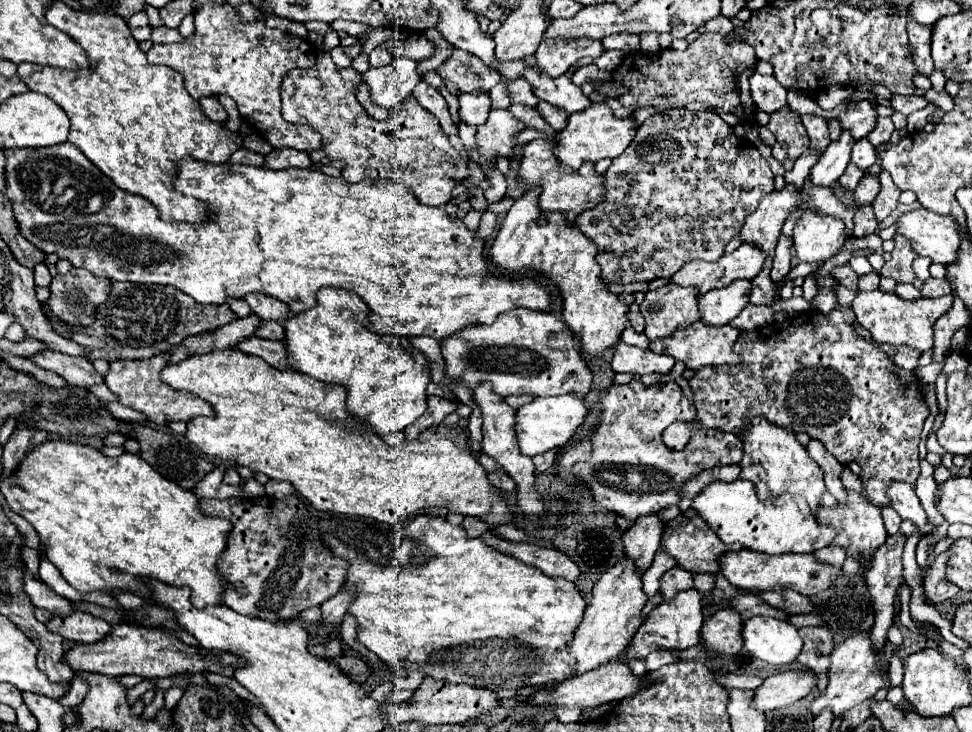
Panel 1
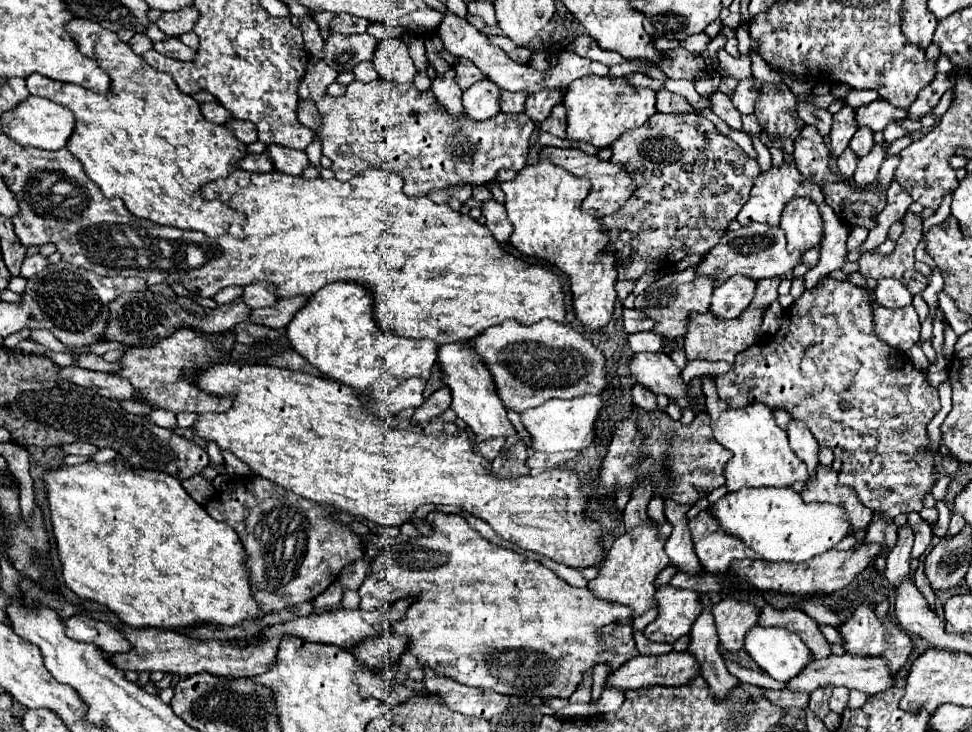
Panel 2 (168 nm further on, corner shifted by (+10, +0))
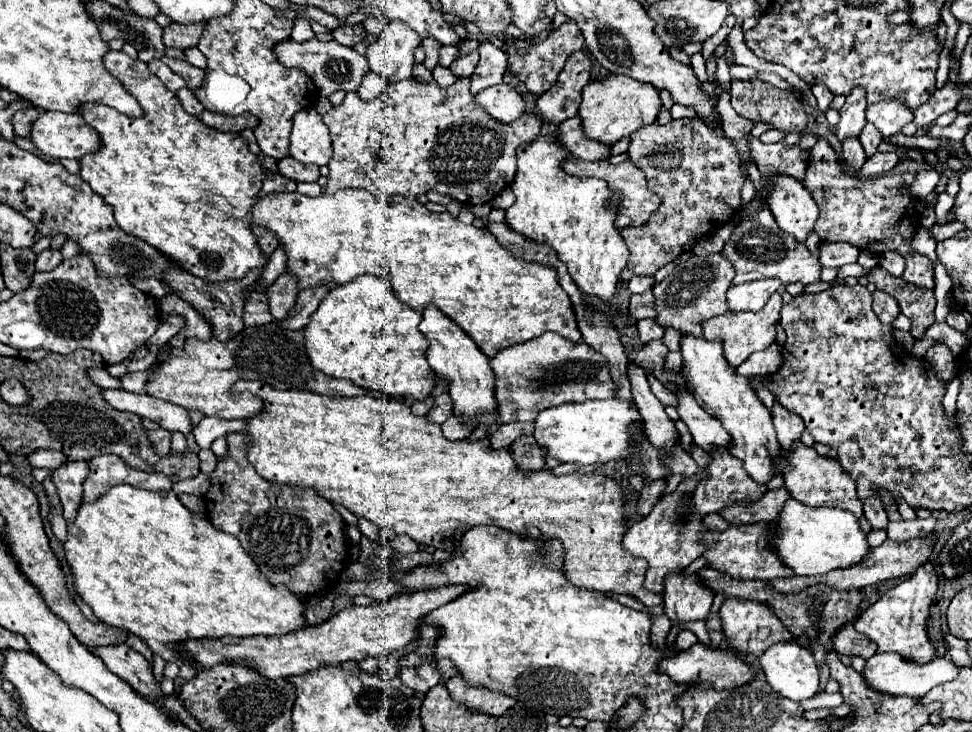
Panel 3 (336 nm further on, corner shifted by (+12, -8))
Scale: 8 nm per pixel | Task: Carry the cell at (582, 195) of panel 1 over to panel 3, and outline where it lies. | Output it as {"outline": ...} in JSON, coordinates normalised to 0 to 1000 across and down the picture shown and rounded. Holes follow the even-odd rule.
{"outline":[[[591,219],[591,221],[580,221],[580,232],[584,238],[591,240],[611,240],[611,243],[621,243],[626,249],[626,254],[630,257],[630,262],[640,262],[642,273],[638,281],[638,292],[634,295],[634,311],[644,311],[644,309],[660,309],[669,301],[669,295],[677,287],[679,281],[679,268],[673,265],[667,254],[665,254],[665,243],[663,235],[658,235],[658,230],[654,230],[648,219],[640,221],[640,224],[628,224],[626,219],[619,221],[603,221],[603,219]]]}

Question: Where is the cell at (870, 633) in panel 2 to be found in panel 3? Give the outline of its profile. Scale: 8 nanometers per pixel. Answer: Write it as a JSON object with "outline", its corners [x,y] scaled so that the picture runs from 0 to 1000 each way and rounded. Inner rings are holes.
{"outline":[[[951,770],[947,773],[938,790],[932,795],[916,803],[901,825],[897,825],[885,844],[879,850],[879,858],[891,866],[897,877],[903,880],[903,891],[924,891],[936,902],[947,907],[955,907],[963,899],[963,885],[955,872],[955,847],[957,847],[957,828],[963,820],[965,806],[965,784],[961,773]]]}

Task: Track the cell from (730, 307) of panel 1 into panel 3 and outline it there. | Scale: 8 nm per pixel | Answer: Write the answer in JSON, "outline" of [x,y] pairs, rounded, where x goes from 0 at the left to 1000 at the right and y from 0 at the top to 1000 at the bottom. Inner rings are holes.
{"outline":[[[786,380],[786,383],[753,391],[749,396],[749,418],[753,426],[761,426],[761,423],[780,426],[786,421],[790,407],[802,396],[802,391],[805,385],[800,380]]]}

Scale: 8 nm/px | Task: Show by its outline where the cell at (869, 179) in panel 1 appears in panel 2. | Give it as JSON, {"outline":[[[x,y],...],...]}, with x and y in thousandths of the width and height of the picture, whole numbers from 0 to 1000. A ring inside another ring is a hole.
{"outline":[[[901,197],[895,210],[887,213],[883,219],[883,230],[879,235],[879,251],[883,257],[893,257],[901,249],[905,224],[909,221],[909,202],[912,202],[912,197]]]}

